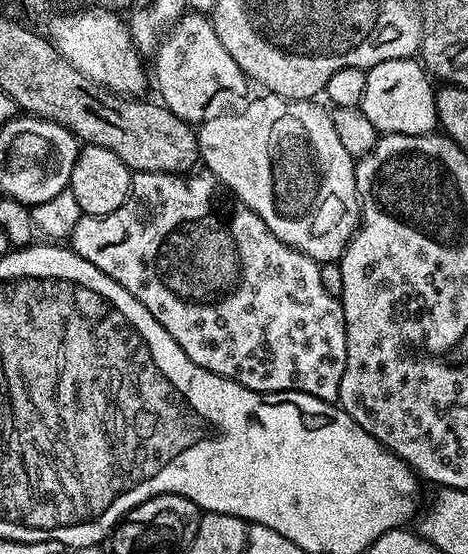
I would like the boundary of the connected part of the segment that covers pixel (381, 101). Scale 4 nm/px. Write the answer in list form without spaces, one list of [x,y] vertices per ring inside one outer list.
[[[418,59],[390,60],[366,69],[362,110],[365,118],[381,134],[400,132],[425,136],[436,131],[439,119],[435,105],[436,89],[426,67]]]

